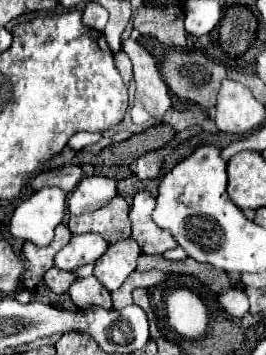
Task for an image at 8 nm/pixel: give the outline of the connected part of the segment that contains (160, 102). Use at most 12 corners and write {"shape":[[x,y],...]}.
{"shape":[[136,40],[132,122],[162,118],[172,100],[156,58]]}

